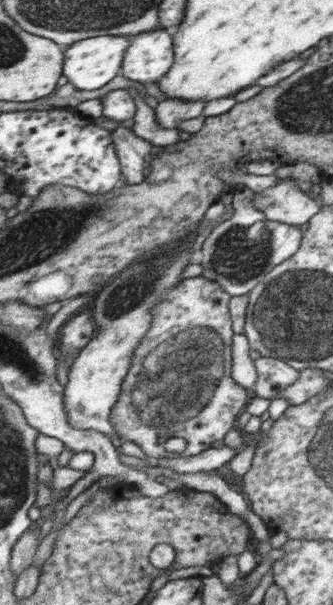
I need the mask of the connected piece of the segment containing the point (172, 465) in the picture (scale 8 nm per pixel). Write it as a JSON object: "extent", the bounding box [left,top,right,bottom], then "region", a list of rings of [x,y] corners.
{"extent":[158,445,238,474],"region":[[[226,445],[220,448],[210,447],[203,450],[200,454],[186,457],[174,458],[158,458],[158,466],[170,468],[174,472],[181,474],[194,473],[201,471],[213,471],[215,468],[227,463],[238,452],[237,447],[229,447]]]}

